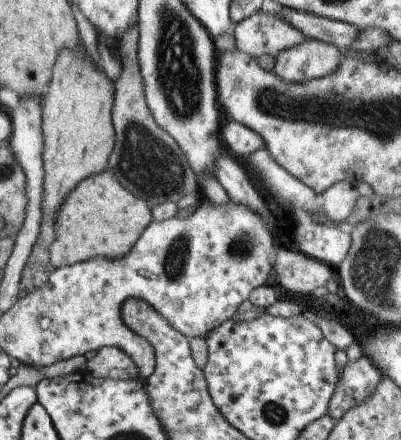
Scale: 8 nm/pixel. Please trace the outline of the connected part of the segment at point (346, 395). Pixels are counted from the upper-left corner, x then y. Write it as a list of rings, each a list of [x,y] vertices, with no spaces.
[[[365,354],[357,361],[348,361],[330,397],[326,413],[336,424],[351,408],[369,398],[383,378],[380,369]]]

